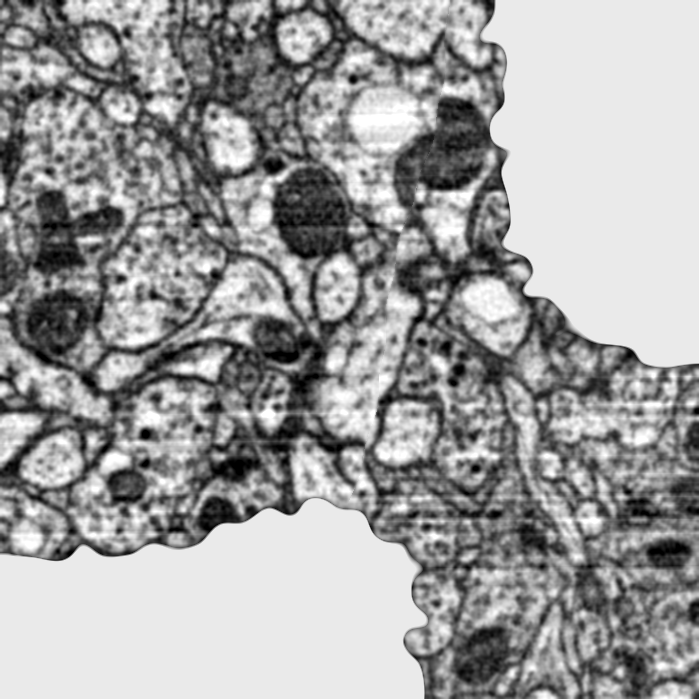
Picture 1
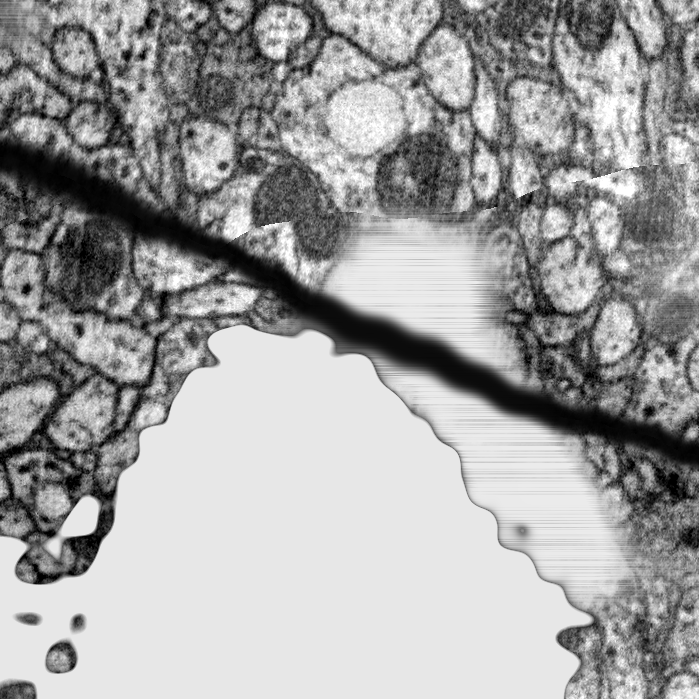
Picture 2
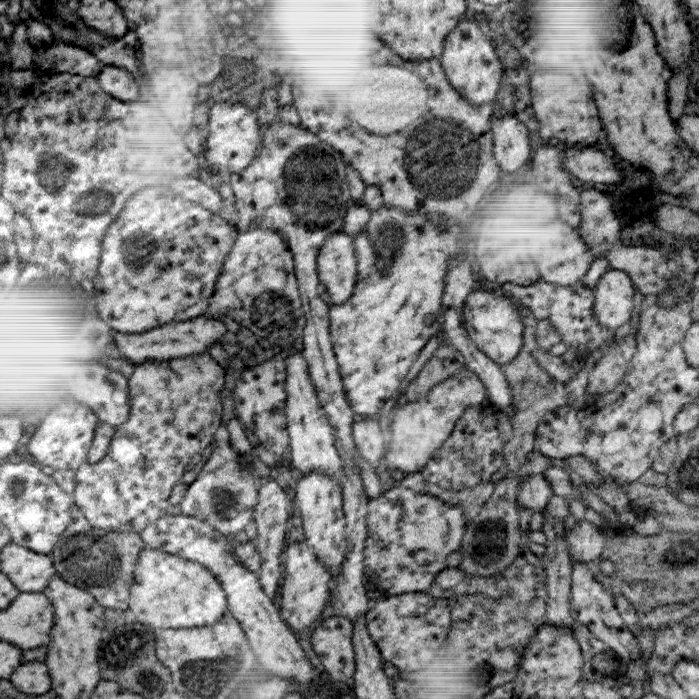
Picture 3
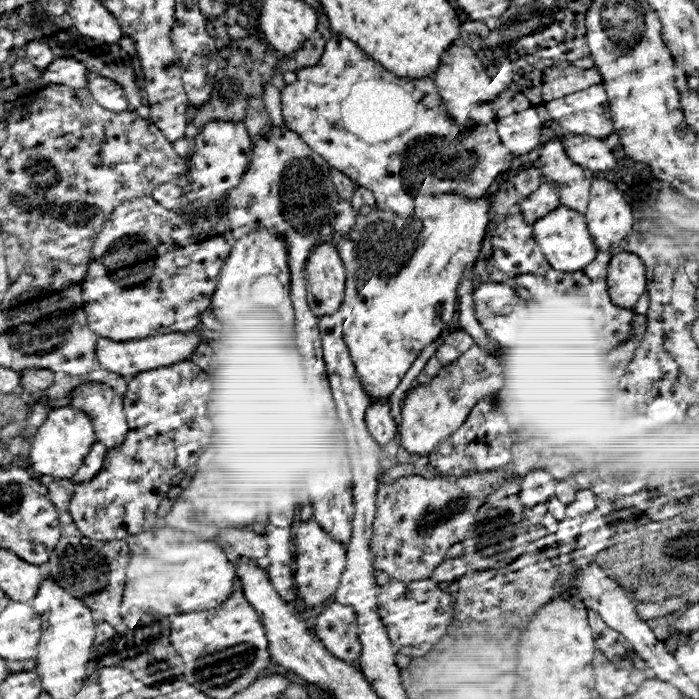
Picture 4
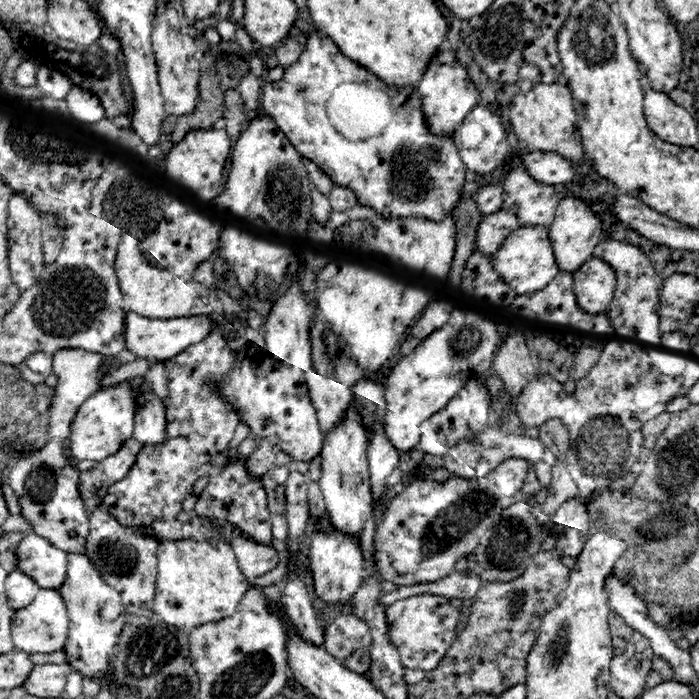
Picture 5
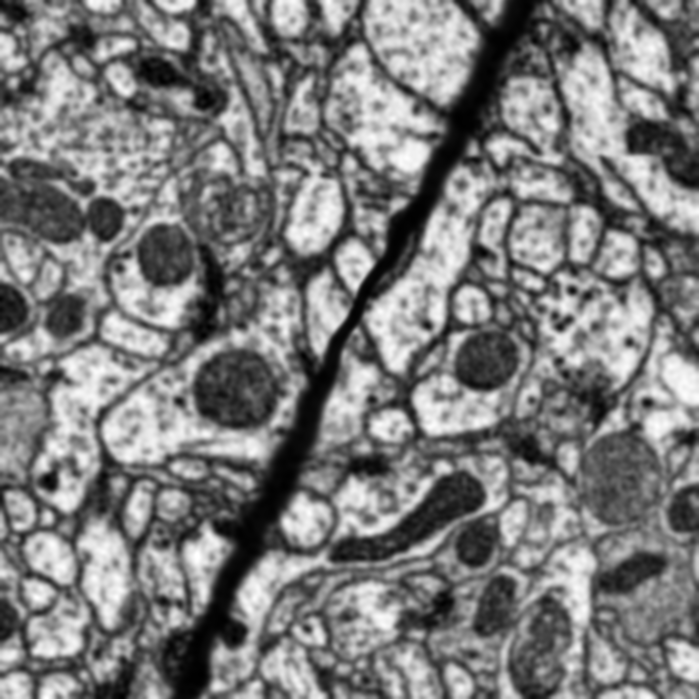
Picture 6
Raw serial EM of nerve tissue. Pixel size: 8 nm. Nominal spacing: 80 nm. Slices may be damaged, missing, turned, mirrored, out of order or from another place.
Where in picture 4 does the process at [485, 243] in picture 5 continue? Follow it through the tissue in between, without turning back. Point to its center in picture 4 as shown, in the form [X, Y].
[547, 199]

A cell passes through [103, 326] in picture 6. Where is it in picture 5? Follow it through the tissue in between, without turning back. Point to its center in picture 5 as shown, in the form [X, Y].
[154, 340]

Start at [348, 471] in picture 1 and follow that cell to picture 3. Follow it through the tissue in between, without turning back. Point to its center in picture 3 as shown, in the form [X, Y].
[367, 433]

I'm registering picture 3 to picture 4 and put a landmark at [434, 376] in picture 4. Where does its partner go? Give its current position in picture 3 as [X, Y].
[425, 388]

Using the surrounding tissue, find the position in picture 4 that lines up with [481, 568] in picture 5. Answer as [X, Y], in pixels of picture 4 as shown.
[466, 558]

